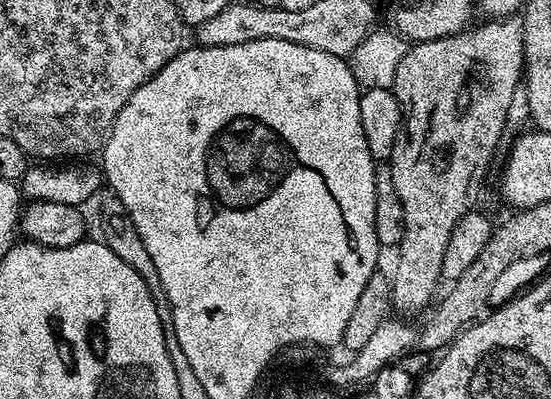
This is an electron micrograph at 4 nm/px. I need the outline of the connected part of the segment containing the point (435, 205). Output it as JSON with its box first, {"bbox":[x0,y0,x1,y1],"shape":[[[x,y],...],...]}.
{"bbox":[389,16,525,312],"shape":[[[520,16],[492,18],[483,21],[480,27],[474,27],[456,35],[408,46],[397,65],[393,90],[403,110],[403,128],[389,162],[393,169],[393,186],[397,189],[397,197],[401,197],[401,209],[405,209],[405,237],[399,242],[399,260],[391,275],[391,302],[396,312],[419,311],[432,306],[435,290],[443,279],[441,261],[445,261],[445,248],[449,245],[453,225],[478,204],[475,202],[479,199],[483,178],[491,167],[499,138],[505,135],[513,93],[525,75]]]}

